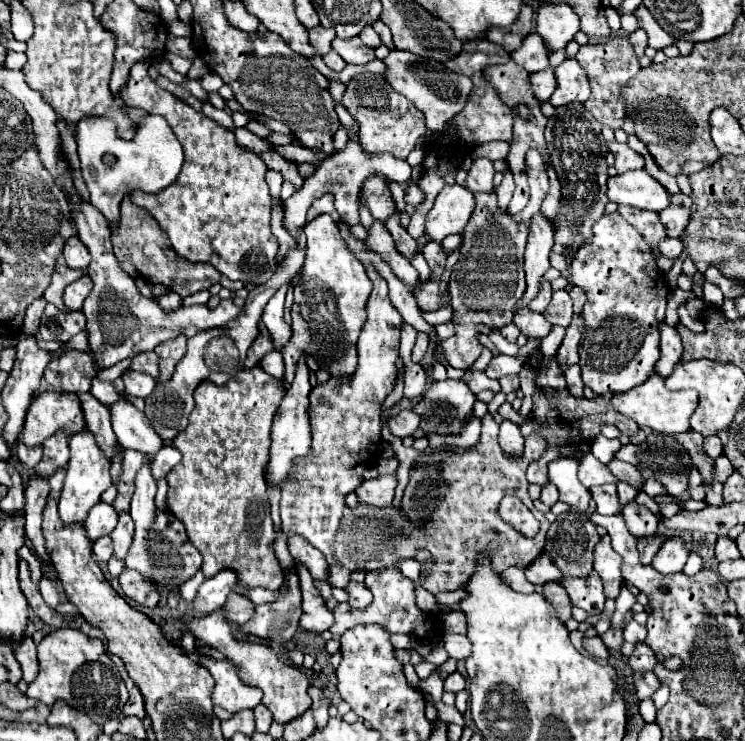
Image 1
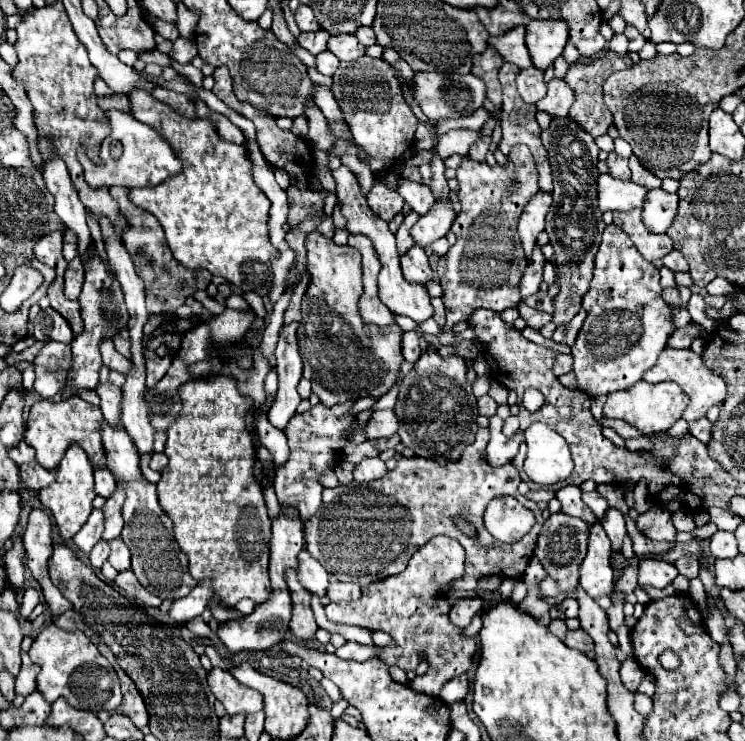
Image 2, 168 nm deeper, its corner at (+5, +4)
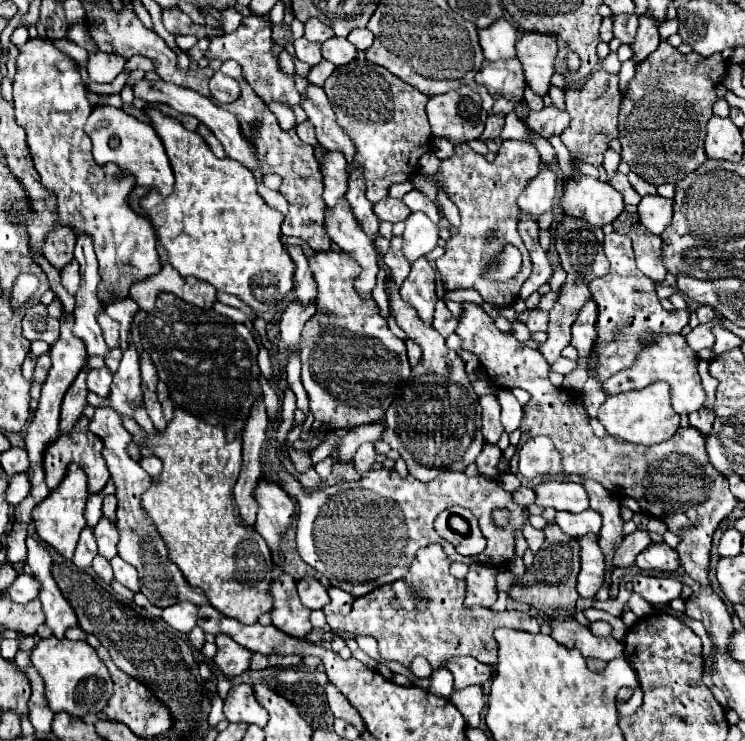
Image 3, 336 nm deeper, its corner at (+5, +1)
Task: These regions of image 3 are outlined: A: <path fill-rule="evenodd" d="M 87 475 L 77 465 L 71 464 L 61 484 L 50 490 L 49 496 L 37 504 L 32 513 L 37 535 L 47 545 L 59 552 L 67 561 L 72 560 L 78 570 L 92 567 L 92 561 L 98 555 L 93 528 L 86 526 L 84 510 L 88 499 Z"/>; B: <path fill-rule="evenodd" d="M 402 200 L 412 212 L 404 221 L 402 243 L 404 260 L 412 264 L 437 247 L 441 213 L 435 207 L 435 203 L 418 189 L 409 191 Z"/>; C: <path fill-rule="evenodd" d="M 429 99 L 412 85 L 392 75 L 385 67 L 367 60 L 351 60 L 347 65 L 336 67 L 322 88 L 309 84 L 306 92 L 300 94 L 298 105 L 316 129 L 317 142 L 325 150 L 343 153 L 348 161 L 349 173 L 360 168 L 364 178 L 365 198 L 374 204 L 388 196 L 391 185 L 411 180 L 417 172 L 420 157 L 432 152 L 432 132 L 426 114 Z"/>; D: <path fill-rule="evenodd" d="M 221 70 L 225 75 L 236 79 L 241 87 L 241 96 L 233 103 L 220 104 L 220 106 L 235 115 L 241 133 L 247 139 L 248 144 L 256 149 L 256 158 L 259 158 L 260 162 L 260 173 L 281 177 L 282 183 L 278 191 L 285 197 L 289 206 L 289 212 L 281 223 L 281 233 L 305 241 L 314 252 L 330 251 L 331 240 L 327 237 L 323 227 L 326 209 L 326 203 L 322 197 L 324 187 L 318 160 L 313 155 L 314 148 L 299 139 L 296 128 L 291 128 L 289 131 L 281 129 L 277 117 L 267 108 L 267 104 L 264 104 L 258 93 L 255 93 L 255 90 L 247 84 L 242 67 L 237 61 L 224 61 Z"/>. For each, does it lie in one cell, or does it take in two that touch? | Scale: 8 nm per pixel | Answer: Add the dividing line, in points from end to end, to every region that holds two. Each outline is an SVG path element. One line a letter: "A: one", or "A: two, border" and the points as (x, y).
A: two, border (86, 526), (79, 533), (72, 559)
B: two, border (412, 212), (424, 212), (437, 224)
C: two, border (322, 87), (334, 113), (335, 123), (346, 134), (354, 147), (354, 152), (349, 162)
D: one

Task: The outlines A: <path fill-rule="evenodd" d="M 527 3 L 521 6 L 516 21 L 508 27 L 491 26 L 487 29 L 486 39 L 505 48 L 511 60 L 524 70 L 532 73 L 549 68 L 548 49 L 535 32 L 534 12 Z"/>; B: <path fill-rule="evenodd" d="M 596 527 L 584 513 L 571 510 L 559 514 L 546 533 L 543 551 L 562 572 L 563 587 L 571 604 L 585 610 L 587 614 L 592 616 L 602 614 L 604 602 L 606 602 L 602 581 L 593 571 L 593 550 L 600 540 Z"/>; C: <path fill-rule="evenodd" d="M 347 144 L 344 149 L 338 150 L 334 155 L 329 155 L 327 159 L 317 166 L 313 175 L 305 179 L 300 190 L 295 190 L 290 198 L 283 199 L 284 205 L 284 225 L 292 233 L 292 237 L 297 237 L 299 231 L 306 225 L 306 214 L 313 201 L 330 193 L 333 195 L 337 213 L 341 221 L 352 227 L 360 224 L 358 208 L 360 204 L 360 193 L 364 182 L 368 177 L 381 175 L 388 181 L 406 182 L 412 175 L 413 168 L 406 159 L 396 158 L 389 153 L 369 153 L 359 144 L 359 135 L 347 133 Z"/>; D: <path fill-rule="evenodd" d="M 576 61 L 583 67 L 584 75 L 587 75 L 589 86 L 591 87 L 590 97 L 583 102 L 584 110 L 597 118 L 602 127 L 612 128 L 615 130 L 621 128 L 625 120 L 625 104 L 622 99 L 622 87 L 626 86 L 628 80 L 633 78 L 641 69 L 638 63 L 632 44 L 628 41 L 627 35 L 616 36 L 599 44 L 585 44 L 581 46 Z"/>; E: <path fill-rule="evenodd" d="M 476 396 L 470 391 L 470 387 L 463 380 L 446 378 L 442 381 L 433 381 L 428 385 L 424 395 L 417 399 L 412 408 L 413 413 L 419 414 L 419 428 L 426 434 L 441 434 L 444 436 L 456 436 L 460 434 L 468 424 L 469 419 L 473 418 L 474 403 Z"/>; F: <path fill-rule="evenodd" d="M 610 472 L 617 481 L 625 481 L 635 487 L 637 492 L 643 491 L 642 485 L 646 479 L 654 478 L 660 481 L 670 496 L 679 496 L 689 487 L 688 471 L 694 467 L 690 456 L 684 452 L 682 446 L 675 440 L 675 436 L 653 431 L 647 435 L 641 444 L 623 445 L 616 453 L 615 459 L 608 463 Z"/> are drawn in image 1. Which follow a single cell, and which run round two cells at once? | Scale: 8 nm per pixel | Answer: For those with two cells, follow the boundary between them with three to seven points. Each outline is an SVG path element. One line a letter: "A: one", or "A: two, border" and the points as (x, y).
A: two, border (533, 29), (519, 46), (510, 53)
B: two, border (593, 571), (583, 577), (563, 576)
C: one
D: one
E: one
F: two, border (615, 458), (633, 465), (645, 479)

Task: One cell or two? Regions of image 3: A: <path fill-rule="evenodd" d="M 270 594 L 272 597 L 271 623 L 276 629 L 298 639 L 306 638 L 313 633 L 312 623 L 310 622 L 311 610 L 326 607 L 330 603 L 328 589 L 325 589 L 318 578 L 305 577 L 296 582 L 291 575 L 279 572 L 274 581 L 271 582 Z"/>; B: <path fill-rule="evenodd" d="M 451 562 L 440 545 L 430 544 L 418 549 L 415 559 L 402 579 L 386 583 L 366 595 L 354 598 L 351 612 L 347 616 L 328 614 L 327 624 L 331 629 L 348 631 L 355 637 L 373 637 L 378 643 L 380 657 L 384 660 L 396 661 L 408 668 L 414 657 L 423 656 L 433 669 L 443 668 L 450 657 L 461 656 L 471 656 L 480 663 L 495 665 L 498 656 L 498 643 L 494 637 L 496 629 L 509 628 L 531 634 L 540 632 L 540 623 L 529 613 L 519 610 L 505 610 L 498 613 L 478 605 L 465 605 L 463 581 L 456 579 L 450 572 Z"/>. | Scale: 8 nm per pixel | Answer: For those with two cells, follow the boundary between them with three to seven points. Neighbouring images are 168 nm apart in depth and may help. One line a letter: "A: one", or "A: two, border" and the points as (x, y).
A: two, border (296, 582), (299, 599), (310, 610)
B: one

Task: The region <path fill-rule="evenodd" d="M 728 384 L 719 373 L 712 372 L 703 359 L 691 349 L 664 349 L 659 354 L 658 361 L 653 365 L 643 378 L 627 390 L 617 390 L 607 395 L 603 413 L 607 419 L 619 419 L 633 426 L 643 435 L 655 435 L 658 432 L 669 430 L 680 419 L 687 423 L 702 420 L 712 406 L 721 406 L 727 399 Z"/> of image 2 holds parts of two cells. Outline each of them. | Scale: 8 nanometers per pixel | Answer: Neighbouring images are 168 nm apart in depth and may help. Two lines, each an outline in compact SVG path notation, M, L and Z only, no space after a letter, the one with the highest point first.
M664 349L653 367L643 374L642 380L651 384L658 383L658 381L671 381L679 385L689 396L689 405L682 415L682 419L687 423L702 420L712 406L720 407L727 399L727 382L719 373L712 372L703 363L703 359L691 349Z
M639 380L627 390L617 390L607 395L603 413L607 419L619 419L633 426L643 435L655 435L658 432L669 430L673 424L682 419L682 415L689 405L689 396L683 392L675 382L658 381L651 384Z

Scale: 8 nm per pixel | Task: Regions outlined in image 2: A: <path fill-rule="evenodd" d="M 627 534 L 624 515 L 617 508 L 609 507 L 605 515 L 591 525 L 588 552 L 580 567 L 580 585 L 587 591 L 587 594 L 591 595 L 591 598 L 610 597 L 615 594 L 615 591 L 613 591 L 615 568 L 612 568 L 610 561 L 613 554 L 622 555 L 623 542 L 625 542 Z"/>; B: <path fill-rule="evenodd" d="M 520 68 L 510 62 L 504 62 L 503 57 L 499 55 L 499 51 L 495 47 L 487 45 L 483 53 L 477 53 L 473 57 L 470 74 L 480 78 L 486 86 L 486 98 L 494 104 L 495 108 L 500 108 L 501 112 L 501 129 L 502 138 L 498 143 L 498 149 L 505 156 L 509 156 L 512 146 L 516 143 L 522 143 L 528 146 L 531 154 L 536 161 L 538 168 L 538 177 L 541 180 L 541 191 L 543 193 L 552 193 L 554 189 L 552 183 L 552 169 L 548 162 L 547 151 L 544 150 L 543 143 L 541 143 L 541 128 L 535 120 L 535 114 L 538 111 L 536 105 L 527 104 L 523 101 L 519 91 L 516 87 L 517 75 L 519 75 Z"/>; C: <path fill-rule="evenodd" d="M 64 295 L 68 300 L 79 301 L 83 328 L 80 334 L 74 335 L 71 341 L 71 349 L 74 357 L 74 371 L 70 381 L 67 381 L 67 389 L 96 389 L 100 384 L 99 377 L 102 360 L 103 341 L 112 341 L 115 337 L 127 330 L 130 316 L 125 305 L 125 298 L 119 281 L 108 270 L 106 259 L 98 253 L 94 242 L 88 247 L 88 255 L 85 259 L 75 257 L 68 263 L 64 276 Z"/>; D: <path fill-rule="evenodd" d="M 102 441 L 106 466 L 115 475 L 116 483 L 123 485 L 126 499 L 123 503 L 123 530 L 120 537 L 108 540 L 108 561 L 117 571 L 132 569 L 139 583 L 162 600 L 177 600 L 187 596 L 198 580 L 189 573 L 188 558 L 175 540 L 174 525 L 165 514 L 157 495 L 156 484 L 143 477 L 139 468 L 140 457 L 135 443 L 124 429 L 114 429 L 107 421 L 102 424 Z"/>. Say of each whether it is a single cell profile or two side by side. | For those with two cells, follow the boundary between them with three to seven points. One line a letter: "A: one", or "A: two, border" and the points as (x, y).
A: two, border (599, 519), (611, 544), (611, 551), (613, 553)
B: two, border (504, 63), (497, 72), (498, 82), (501, 86), (500, 108)
C: two, border (83, 260), (81, 262), (83, 282), (79, 290), (78, 299)
D: two, border (120, 536), (126, 543), (129, 551), (130, 568)

